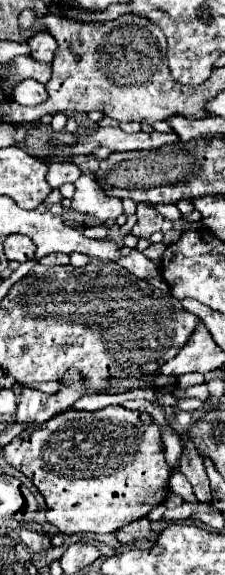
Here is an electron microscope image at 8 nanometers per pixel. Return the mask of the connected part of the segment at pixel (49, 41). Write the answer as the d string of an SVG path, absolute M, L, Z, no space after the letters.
M40 31L38 35L34 35L30 41L28 41L30 49L32 49L32 57L40 63L52 63L54 55L56 55L56 39L46 33L46 31Z

